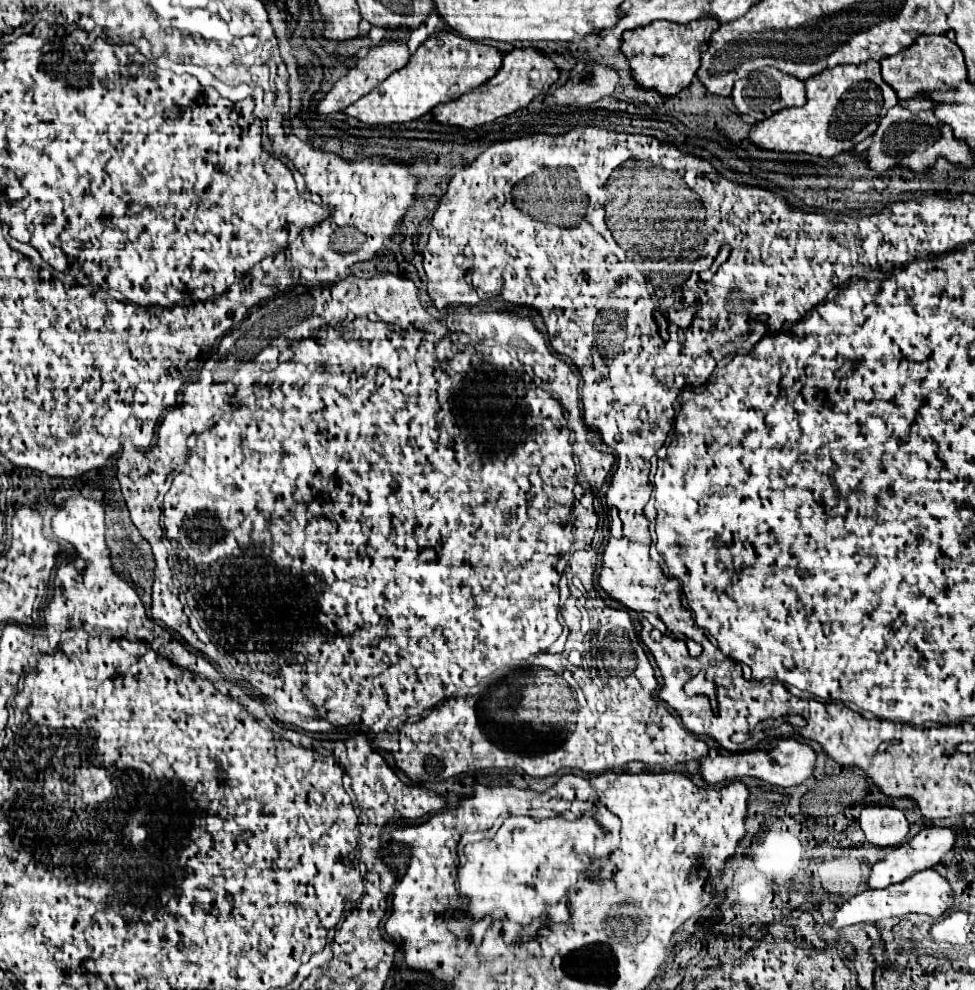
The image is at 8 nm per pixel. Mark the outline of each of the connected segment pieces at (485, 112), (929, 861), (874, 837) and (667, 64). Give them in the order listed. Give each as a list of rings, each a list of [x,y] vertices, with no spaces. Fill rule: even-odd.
[[[534,48],[512,50],[510,54],[504,56],[498,74],[490,82],[478,86],[476,90],[464,94],[458,100],[438,104],[438,108],[432,110],[432,116],[442,126],[452,126],[458,130],[472,130],[472,128],[488,124],[500,116],[508,116],[520,108],[526,108],[534,96],[548,92],[548,88],[556,80],[558,80],[558,70],[548,56],[540,54]]]
[[[924,828],[920,830],[910,842],[890,850],[882,860],[878,860],[874,866],[872,866],[872,872],[866,880],[868,888],[886,888],[890,884],[898,884],[906,878],[910,878],[914,872],[920,872],[920,870],[926,870],[926,868],[934,868],[938,864],[938,860],[942,860],[954,846],[954,840],[956,840],[956,834],[954,830],[950,828]]]
[[[868,806],[860,814],[860,828],[874,846],[896,846],[908,836],[908,820],[902,810],[888,806]]]
[[[700,18],[684,26],[658,20],[654,24],[624,32],[624,42],[620,50],[630,62],[634,82],[640,88],[656,90],[660,96],[676,96],[682,88],[692,84],[692,78],[700,68],[700,54],[706,50],[710,34],[718,26],[720,24],[714,18]]]

